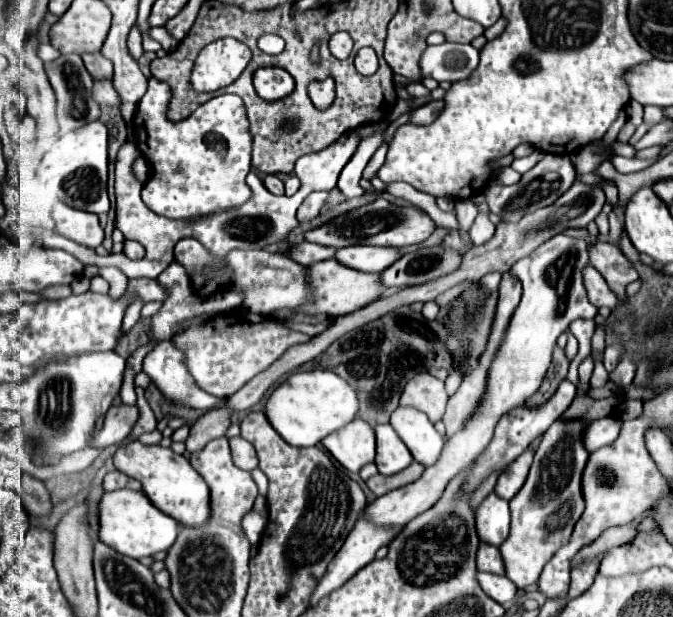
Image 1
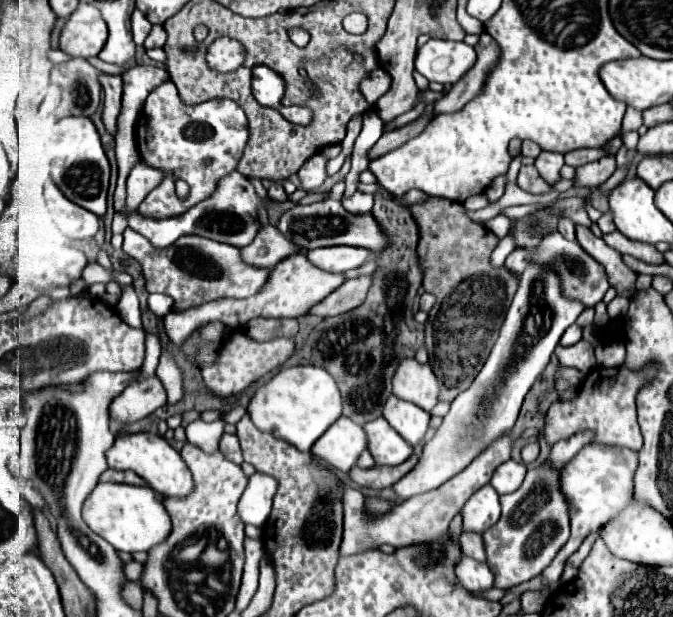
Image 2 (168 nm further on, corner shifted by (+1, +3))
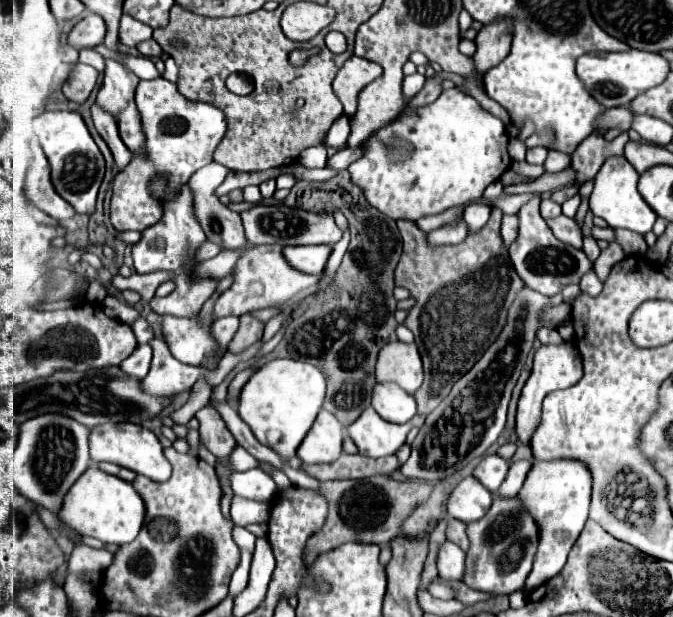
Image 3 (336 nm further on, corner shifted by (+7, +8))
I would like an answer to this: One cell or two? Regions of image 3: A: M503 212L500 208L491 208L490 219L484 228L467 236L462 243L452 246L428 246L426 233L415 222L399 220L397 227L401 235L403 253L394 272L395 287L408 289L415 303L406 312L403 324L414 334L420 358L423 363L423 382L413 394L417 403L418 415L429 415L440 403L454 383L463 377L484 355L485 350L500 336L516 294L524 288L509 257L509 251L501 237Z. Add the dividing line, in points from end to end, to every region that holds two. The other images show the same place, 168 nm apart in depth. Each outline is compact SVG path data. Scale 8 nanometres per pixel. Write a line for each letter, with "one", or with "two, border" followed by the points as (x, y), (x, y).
A: one

